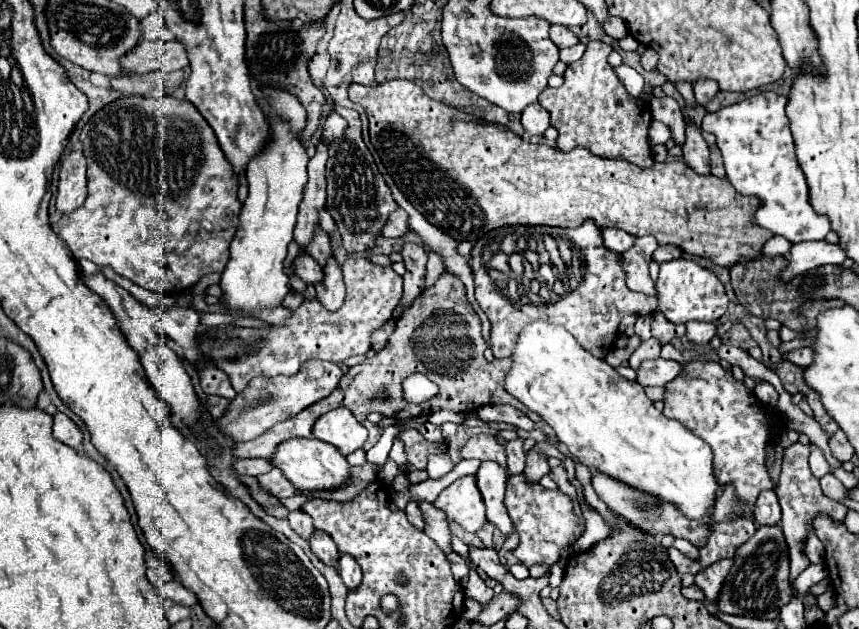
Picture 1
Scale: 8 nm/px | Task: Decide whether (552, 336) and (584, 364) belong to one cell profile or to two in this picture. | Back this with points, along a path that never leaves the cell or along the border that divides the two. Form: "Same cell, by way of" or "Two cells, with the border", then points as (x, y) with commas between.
Same cell, by way of (565, 353)

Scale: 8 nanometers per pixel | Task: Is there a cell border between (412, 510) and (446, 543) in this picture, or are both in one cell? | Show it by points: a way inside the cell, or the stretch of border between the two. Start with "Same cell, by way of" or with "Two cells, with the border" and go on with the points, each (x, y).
Two cells, with the border (419, 503), (420, 510), (422, 511), (422, 518), (425, 522), (425, 528), (423, 530)

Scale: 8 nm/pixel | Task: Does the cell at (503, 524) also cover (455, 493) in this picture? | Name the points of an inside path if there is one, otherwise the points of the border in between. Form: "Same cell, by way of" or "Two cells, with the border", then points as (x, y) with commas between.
Two cells, with the border (475, 476), (475, 485), (478, 487), (479, 493), (482, 495), (484, 512), (486, 513), (487, 523)

